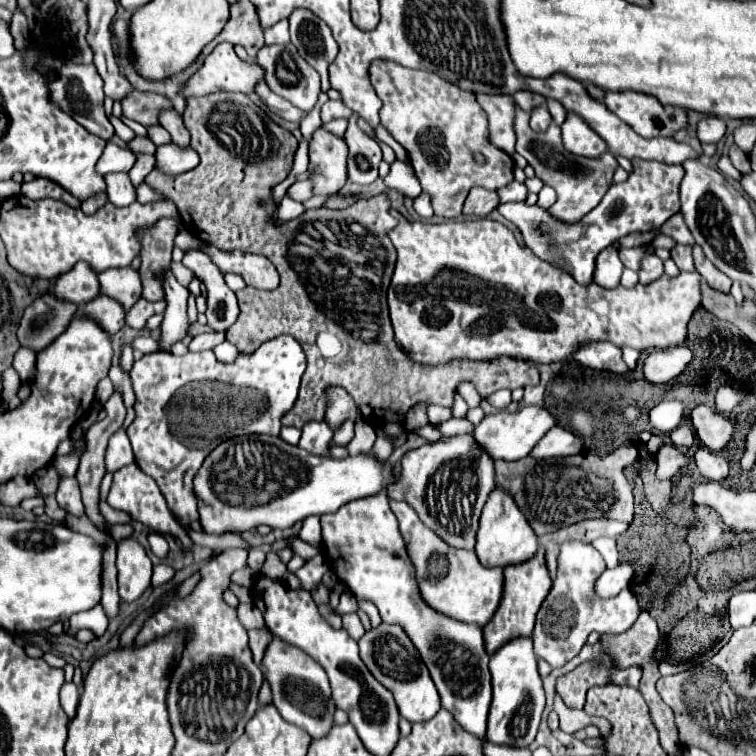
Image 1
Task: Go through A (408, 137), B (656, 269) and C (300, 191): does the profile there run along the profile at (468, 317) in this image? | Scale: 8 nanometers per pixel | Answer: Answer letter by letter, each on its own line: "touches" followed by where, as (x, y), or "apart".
A: touches (449, 219)
B: touches (650, 282)
C: apart

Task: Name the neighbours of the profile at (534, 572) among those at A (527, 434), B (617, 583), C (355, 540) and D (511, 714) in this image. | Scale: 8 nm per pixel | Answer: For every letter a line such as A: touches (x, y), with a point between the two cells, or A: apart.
A: apart
B: apart
C: touches (484, 642)
D: touches (507, 641)

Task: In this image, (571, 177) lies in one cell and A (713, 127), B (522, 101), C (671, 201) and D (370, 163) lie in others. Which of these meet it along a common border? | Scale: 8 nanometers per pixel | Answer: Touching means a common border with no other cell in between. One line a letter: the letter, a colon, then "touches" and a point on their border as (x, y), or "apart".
A: apart
B: touches (523, 110)
C: touches (583, 215)
D: apart

